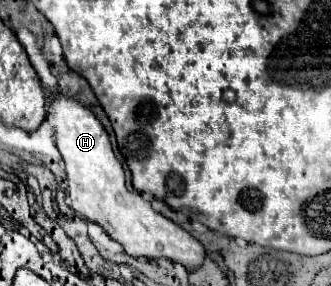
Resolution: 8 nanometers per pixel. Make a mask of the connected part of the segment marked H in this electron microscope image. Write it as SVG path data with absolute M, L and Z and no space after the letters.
M57 94L49 102L49 122L53 124L57 148L65 160L69 204L73 210L77 210L85 220L99 224L129 256L165 256L157 260L171 260L183 264L187 270L197 270L203 264L205 248L199 240L155 212L151 202L147 202L139 192L129 192L125 188L121 162L115 158L109 136L91 110L81 106L75 98Z

